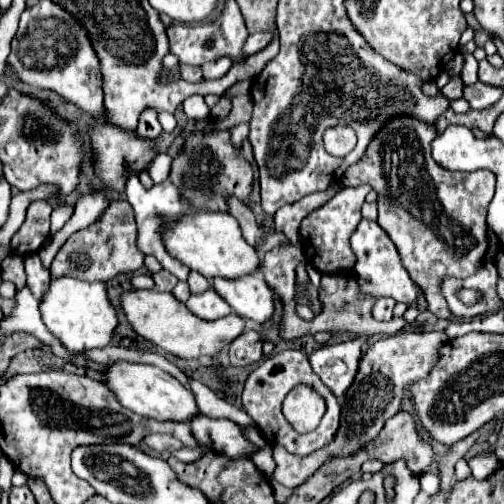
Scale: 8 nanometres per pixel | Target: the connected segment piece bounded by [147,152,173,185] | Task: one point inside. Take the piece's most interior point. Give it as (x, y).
(161, 164)

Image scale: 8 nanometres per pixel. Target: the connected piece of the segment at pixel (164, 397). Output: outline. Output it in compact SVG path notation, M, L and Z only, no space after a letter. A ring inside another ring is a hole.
M118 361L110 365L104 373L108 377L108 387L114 389L118 401L122 405L142 417L152 417L156 421L176 421L176 423L190 423L194 417L200 415L200 409L196 405L194 393L184 387L178 379L164 373L158 367L152 365L134 365Z

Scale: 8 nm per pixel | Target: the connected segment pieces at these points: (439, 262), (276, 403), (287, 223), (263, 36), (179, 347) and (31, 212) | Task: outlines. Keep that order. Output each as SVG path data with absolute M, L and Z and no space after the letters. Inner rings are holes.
M400 117L398 121L390 121L390 125L386 125L382 133L378 133L378 137L374 137L374 143L370 143L366 157L346 171L343 178L347 181L343 182L345 186L355 187L355 177L382 177L382 195L378 199L378 207L382 211L382 229L394 241L402 257L404 269L422 287L428 301L428 309L440 319L454 319L440 291L442 281L444 277L470 277L482 267L484 255L488 251L486 211L488 203L494 197L496 175L486 169L466 173L440 167L430 153L430 143L434 141L434 137L436 129L430 129L430 125L422 125L422 121L414 121L412 117Z
M280 351L268 359L264 359L264 363L260 363L246 379L246 387L242 393L242 403L244 403L244 411L258 423L258 429L262 431L262 435L266 437L266 441L270 445L284 445L288 453L296 453L296 455L306 455L312 453L314 449L320 449L322 445L330 443L334 439L334 433L340 425L340 403L336 399L336 395L320 381L320 377L310 369L310 363L306 361L306 355L302 351ZM296 383L310 383L310 387L320 393L326 399L326 413L322 417L322 423L306 433L306 435L298 435L292 425L284 419L282 415L282 401L288 395L288 391L296 385Z
M332 183L326 191L320 193L310 193L304 199L292 203L292 205L284 205L282 209L276 211L274 215L274 223L276 223L276 231L284 233L286 239L292 245L300 245L300 233L298 233L298 225L302 223L302 217L306 213L310 213L310 209L316 209L318 205L324 205L326 199L330 199L334 193L338 191L338 185Z
M256 33L256 35L250 35L246 39L246 55L254 55L254 53L262 51L272 39L274 39L274 33Z
M136 289L122 295L124 313L132 325L132 329L162 347L164 351L182 357L182 359L200 359L200 357L216 357L226 345L230 345L244 331L244 319L236 313L230 313L216 321L204 321L190 313L184 303L180 303L172 293L162 293L154 289Z
M36 201L26 213L26 221L14 233L10 249L18 255L36 253L50 235L50 213L52 205L48 201Z

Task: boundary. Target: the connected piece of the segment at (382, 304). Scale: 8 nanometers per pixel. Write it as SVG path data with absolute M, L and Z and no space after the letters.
M378 297L378 303L376 303L376 319L378 321L390 321L392 319L392 309L394 309L396 301L392 297Z

